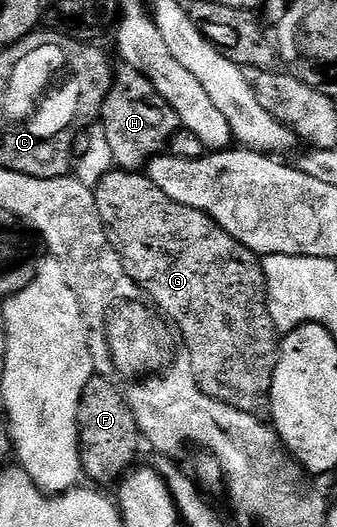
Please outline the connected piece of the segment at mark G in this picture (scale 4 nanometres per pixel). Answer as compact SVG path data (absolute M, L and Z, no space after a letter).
M112 170L93 191L97 214L125 270L139 285L142 295L172 325L175 323L179 327L178 335L191 356L200 390L245 414L262 417L271 407L273 374L281 343L273 318L267 313L267 279L262 259L237 242L237 238L221 230L221 226L201 210L181 206L173 202L173 198L161 194L145 174Z

